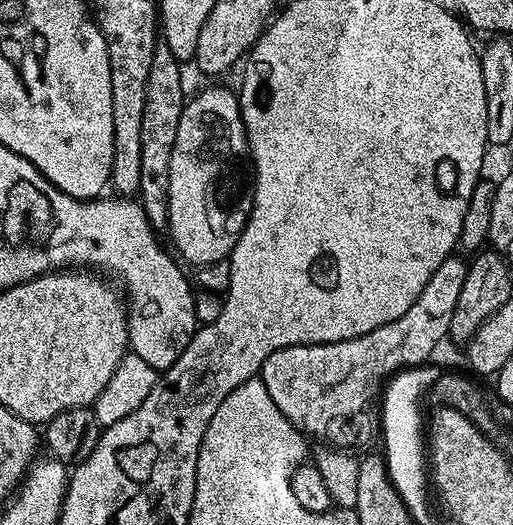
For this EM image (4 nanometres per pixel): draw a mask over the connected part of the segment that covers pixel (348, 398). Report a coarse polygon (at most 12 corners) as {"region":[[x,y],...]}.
{"region":[[451,254],[360,338],[268,354],[276,410],[337,450],[380,436],[390,377],[449,337],[467,261]]}

